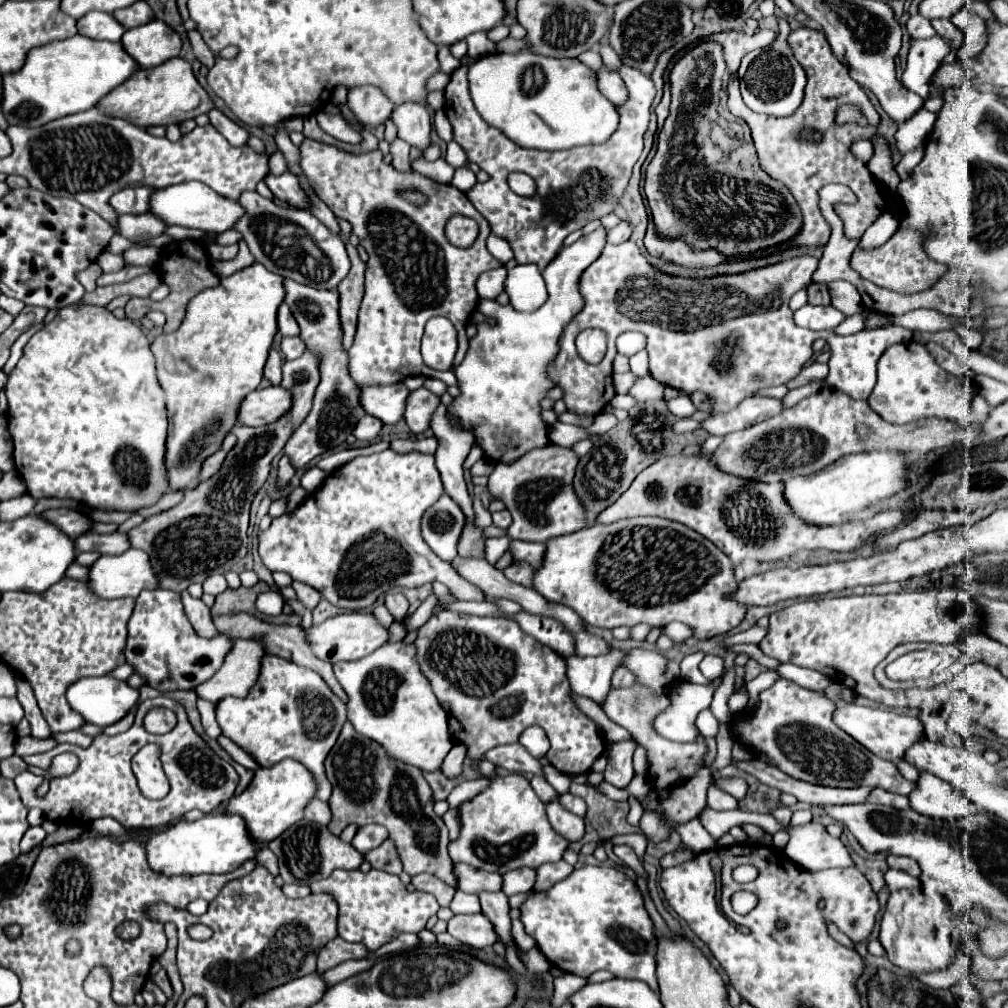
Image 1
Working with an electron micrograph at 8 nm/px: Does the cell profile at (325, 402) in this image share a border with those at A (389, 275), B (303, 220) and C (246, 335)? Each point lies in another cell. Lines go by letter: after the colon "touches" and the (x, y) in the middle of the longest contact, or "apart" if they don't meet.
A: touches (348, 369)
B: touches (309, 285)
C: touches (285, 290)

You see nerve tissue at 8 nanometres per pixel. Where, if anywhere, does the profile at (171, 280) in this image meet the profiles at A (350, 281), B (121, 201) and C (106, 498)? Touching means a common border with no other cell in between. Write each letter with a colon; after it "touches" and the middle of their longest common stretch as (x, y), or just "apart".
A: apart
B: apart
C: touches (131, 320)

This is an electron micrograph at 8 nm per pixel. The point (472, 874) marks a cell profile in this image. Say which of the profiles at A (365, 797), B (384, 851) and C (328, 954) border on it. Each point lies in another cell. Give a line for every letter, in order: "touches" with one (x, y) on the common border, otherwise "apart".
A: touches (455, 875)
B: apart
C: apart

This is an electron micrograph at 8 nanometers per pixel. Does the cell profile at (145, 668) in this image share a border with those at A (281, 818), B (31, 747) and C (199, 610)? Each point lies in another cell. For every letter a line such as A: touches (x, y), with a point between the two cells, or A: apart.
A: apart
B: apart
C: touches (191, 622)

